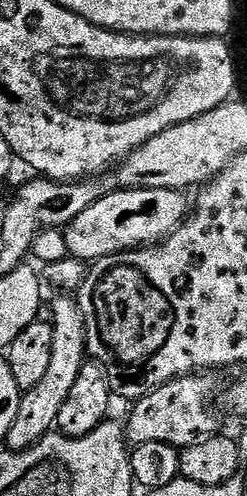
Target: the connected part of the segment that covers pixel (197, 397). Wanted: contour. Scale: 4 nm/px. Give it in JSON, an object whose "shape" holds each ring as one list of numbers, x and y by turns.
{"shape":[[202,373,186,375,182,379,174,379,166,383,163,387,156,388,152,393,148,393,142,399,133,404,130,411,130,420,125,420,124,430,127,444,137,445,148,441,160,441,179,449,200,445,200,441,208,441,219,434,218,415,210,406,214,403,214,383]]}

